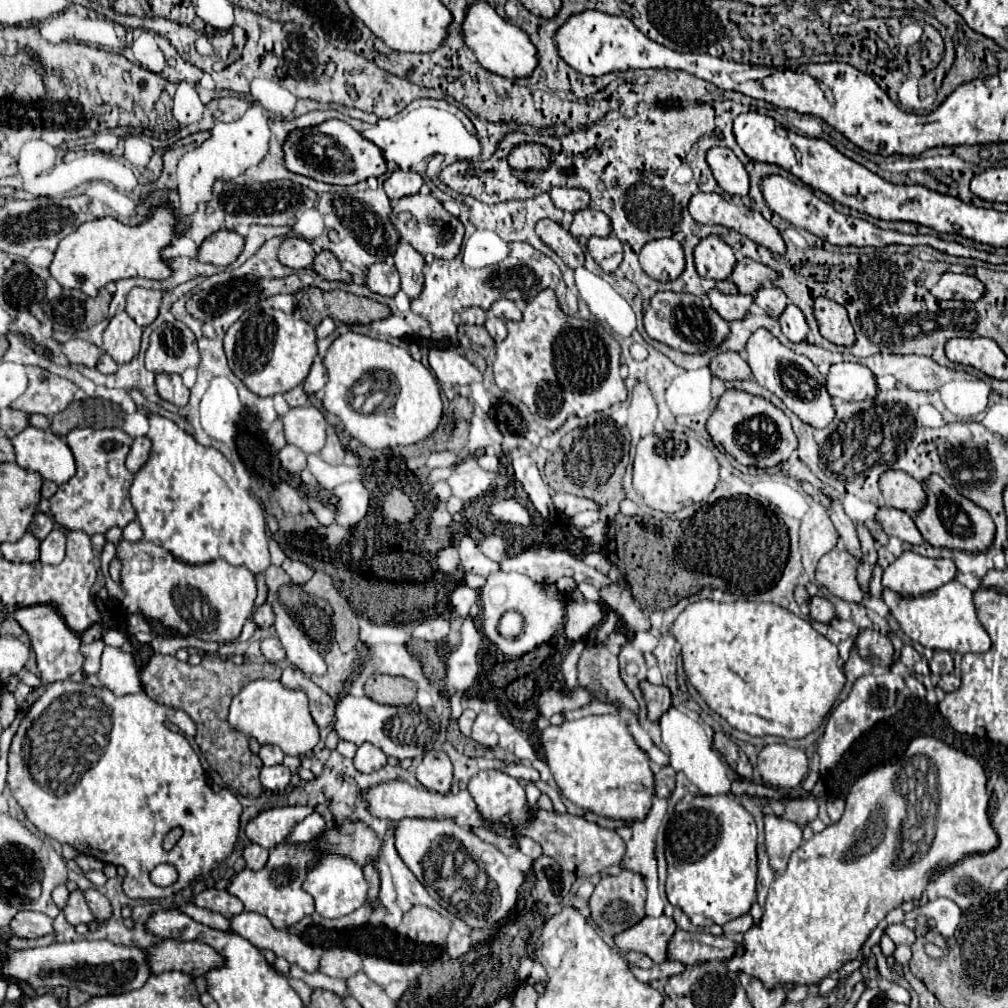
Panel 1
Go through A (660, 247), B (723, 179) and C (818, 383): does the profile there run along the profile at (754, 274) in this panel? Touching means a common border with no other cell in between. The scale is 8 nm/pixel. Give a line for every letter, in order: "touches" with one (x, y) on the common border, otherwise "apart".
A: apart
B: apart
C: apart

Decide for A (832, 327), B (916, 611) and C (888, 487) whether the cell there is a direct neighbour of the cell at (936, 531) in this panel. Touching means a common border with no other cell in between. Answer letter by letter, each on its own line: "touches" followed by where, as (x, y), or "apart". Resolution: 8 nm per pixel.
A: apart
B: apart
C: touches (925, 500)

